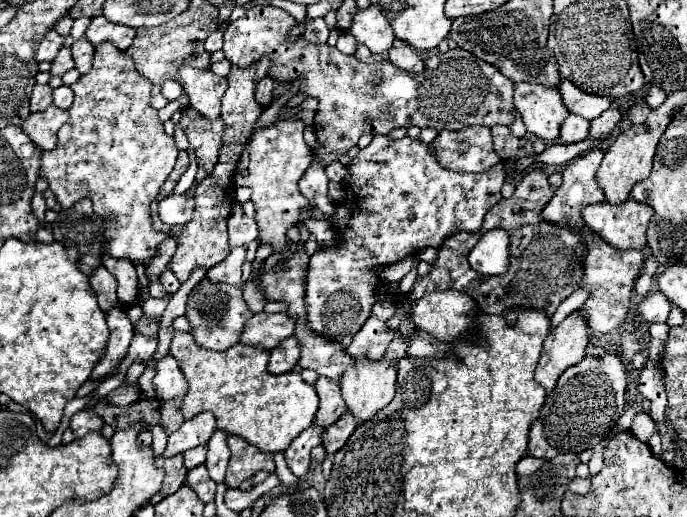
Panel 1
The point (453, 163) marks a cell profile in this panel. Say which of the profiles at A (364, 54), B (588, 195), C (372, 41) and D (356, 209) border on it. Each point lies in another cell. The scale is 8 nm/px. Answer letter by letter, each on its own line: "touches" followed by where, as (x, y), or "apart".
A: apart
B: apart
C: apart
D: touches (457, 170)

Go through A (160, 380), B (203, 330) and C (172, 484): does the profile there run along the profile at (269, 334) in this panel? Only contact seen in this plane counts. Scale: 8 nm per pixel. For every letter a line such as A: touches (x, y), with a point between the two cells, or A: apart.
A: apart
B: touches (243, 327)
C: apart

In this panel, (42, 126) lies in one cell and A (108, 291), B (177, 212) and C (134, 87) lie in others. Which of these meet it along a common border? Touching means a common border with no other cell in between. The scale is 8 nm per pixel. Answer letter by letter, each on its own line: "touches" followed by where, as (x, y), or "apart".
A: apart
B: apart
C: touches (56, 134)

